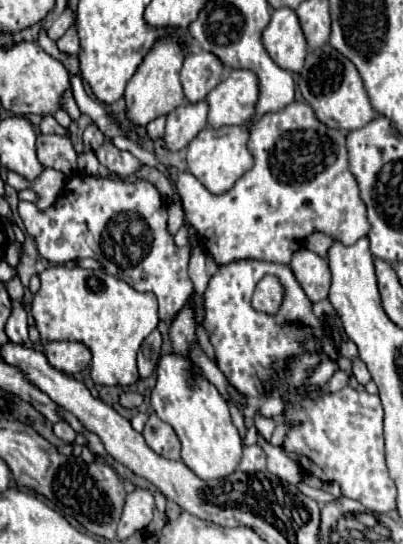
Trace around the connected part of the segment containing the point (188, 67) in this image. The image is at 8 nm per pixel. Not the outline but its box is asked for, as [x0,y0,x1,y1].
[181,52,225,102]

